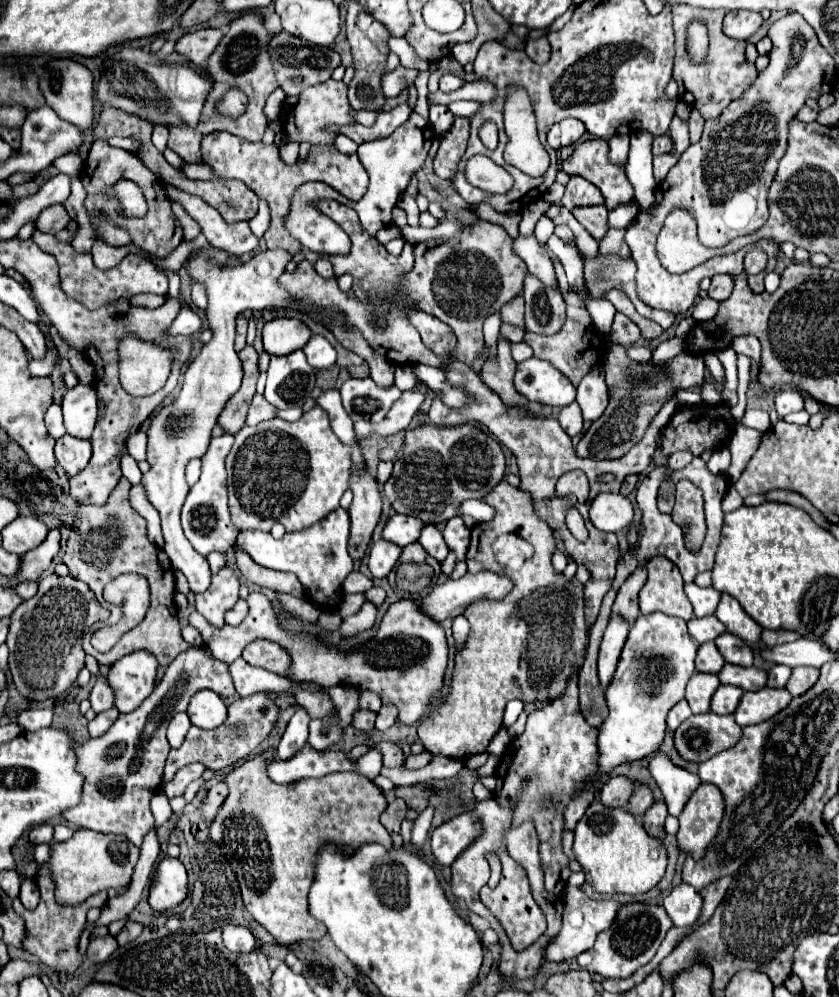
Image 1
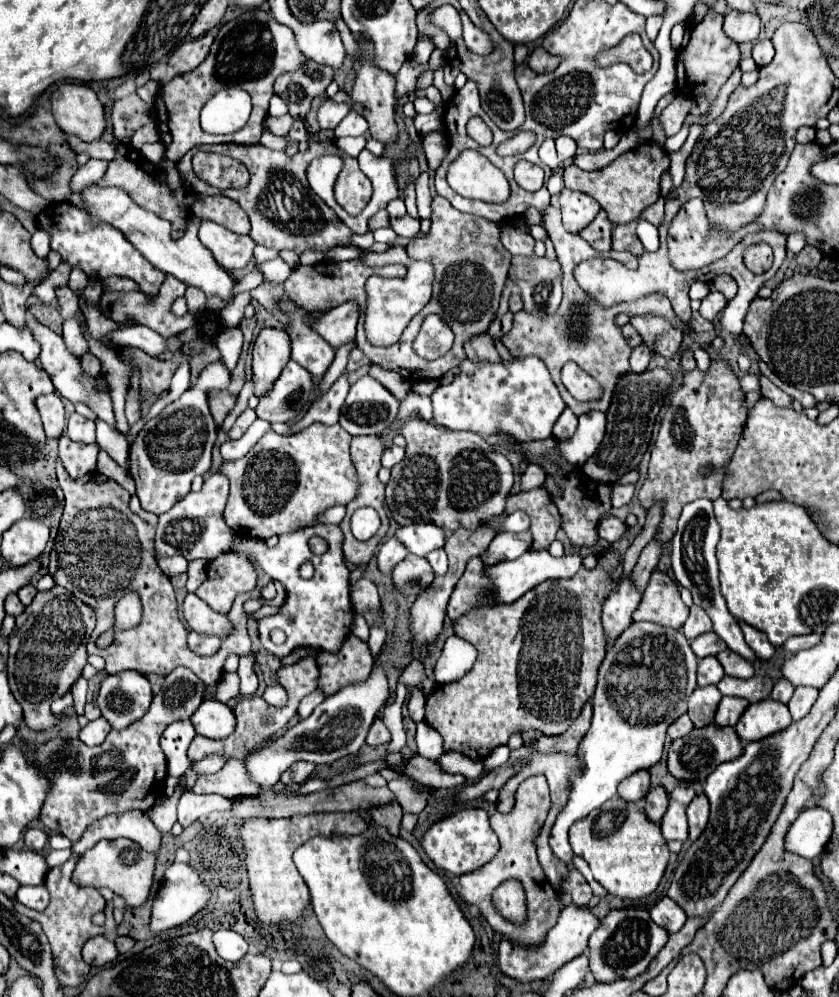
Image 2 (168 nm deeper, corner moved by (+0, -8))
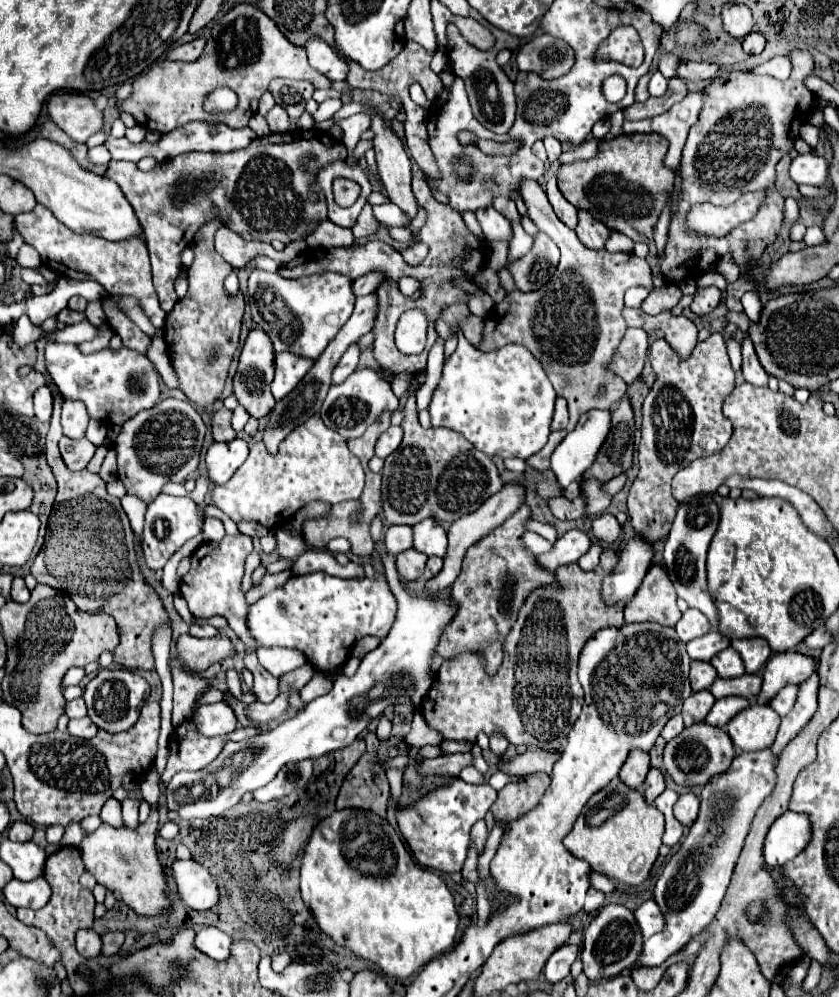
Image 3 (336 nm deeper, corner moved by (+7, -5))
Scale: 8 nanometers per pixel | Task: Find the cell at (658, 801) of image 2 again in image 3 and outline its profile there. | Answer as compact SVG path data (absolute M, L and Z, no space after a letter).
M651 769L649 773L647 773L647 779L645 779L645 783L643 783L643 789L645 789L645 801L647 803L653 803L655 799L657 799L657 795L661 795L663 793L663 789L665 789L665 781L663 781L663 773L659 771L659 769Z

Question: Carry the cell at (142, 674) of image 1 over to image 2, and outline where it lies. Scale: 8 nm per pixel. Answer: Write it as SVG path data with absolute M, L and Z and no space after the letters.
M118 672L104 678L98 692L98 708L102 718L114 730L128 728L132 722L140 720L152 702L152 688L146 676L140 672Z

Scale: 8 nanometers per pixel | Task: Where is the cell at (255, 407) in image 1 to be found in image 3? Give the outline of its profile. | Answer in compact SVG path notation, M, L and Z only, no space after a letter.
M219 409L213 415L213 439L215 441L231 441L231 439L235 439L237 433L231 427L231 417L233 417L233 411L229 411L229 409Z

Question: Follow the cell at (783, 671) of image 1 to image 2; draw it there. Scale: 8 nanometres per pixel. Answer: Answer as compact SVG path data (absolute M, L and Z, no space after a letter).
M780 678L780 680L774 684L770 698L772 698L772 700L778 700L778 702L782 702L782 704L788 704L790 698L792 698L792 694L794 694L794 686L792 686L788 680Z

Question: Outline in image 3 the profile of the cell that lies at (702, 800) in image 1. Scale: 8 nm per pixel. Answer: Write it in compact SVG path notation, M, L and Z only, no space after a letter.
M685 793L675 803L675 817L685 827L693 825L693 821L697 819L697 813L699 813L699 797L695 793Z

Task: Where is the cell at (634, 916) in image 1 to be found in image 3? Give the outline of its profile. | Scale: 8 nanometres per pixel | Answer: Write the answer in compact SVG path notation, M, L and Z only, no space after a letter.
M605 905L591 925L585 929L585 941L583 941L583 973L589 977L589 981L603 981L617 977L623 969L633 967L633 963L639 959L643 951L643 935L637 927L637 921L633 917L633 911L629 911L625 905Z

